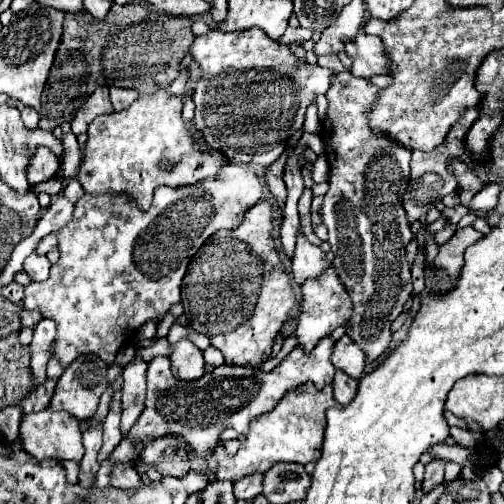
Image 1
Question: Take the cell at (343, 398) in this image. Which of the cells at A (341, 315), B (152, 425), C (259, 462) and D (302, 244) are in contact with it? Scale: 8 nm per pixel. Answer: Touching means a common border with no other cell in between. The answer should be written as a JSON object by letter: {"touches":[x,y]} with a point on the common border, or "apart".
{"A":"apart","B":{"touches":[333,376]},"C":{"touches":[333,396]},"D":"apart"}

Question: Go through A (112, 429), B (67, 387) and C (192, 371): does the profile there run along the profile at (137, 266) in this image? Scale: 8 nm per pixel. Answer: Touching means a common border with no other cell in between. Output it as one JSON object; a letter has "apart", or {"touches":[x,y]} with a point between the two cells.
{"A":"apart","B":{"touches":[91,353]},"C":"apart"}

